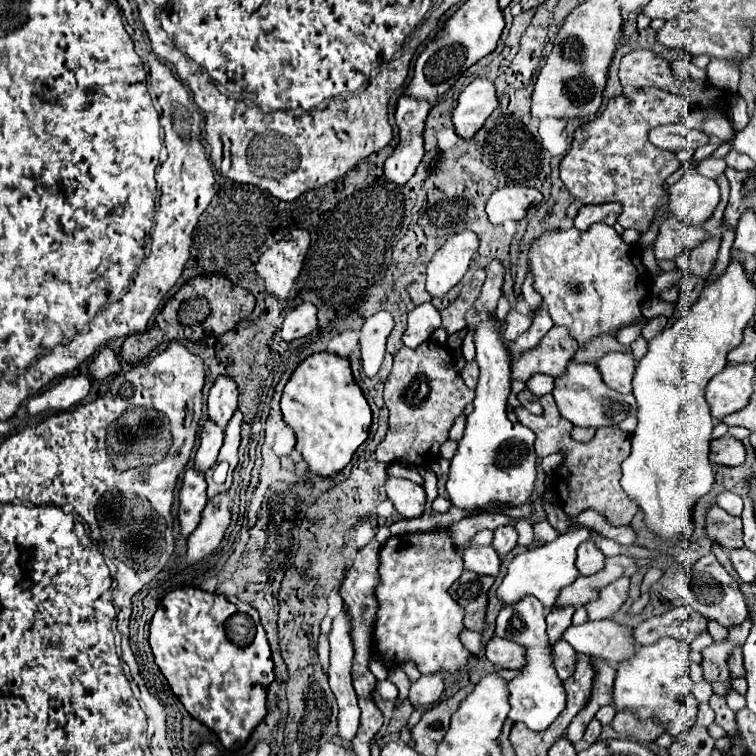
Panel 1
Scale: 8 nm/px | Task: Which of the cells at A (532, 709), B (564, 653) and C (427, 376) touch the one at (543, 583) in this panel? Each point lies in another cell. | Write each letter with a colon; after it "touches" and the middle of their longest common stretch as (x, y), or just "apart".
A: touches (529, 594)
B: apart
C: apart

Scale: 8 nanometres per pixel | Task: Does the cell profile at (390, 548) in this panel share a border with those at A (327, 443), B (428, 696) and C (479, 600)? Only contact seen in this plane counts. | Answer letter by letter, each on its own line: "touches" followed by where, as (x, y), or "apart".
A: apart
B: touches (431, 674)
C: touches (459, 602)

